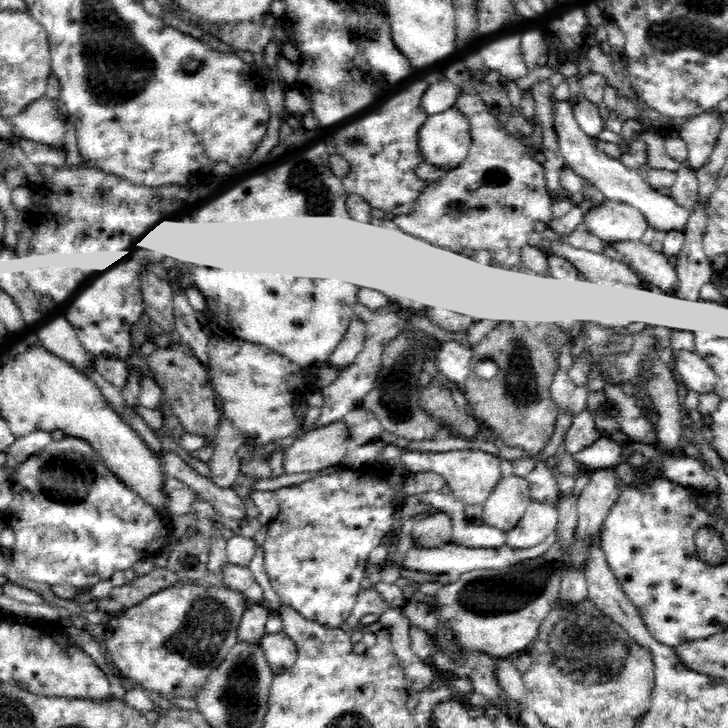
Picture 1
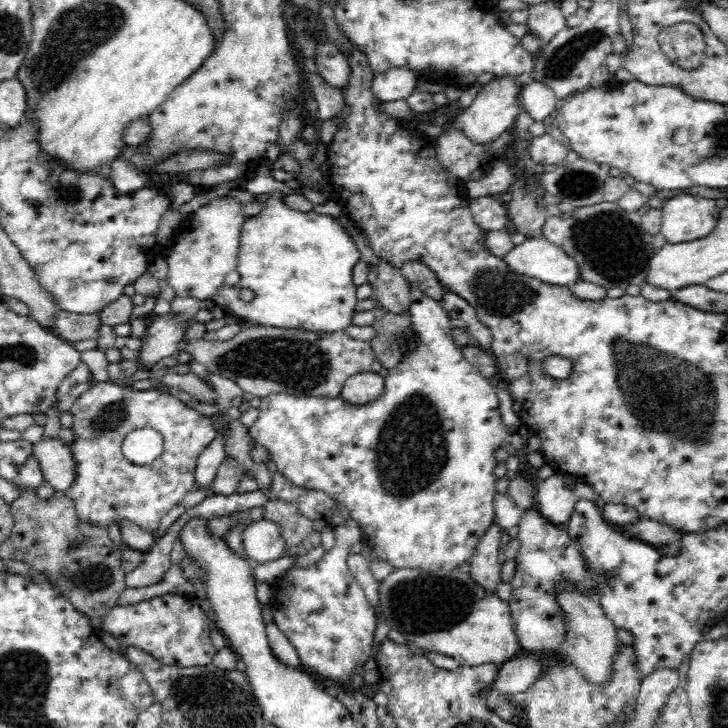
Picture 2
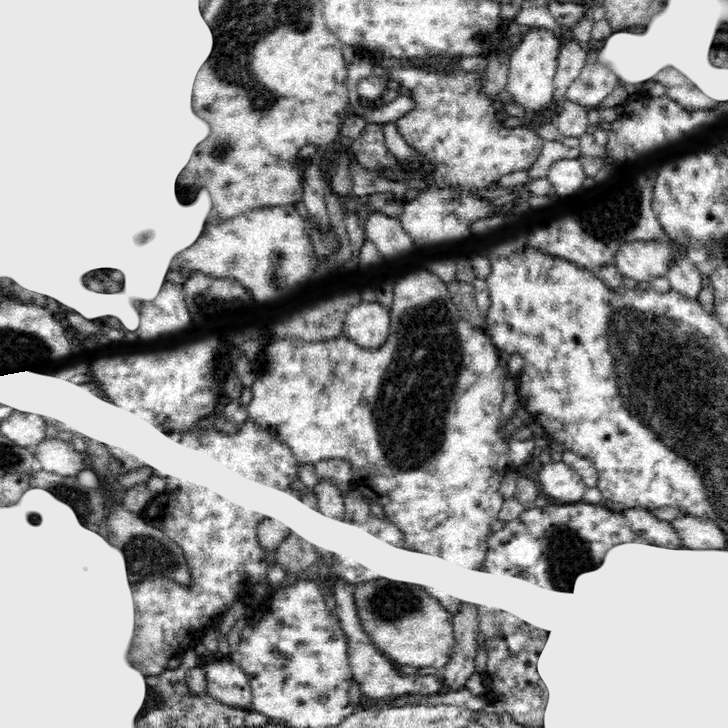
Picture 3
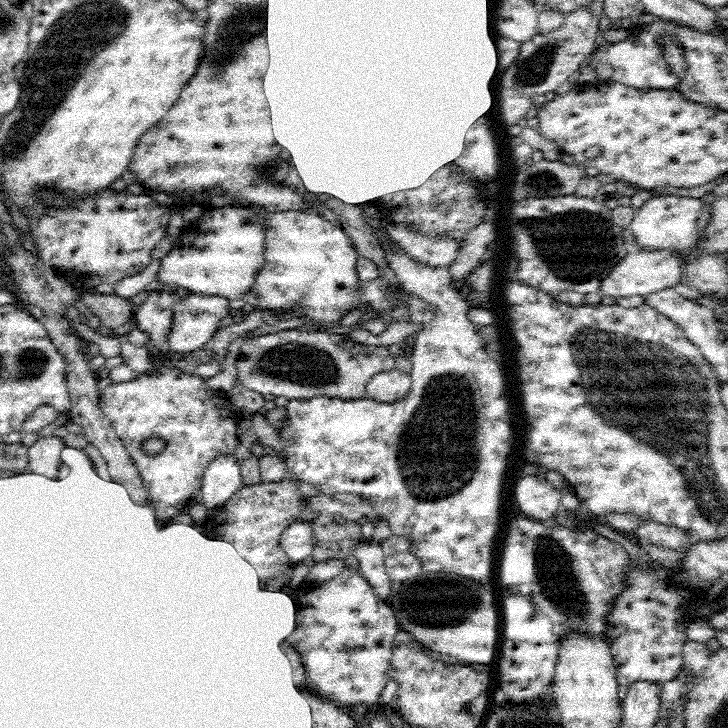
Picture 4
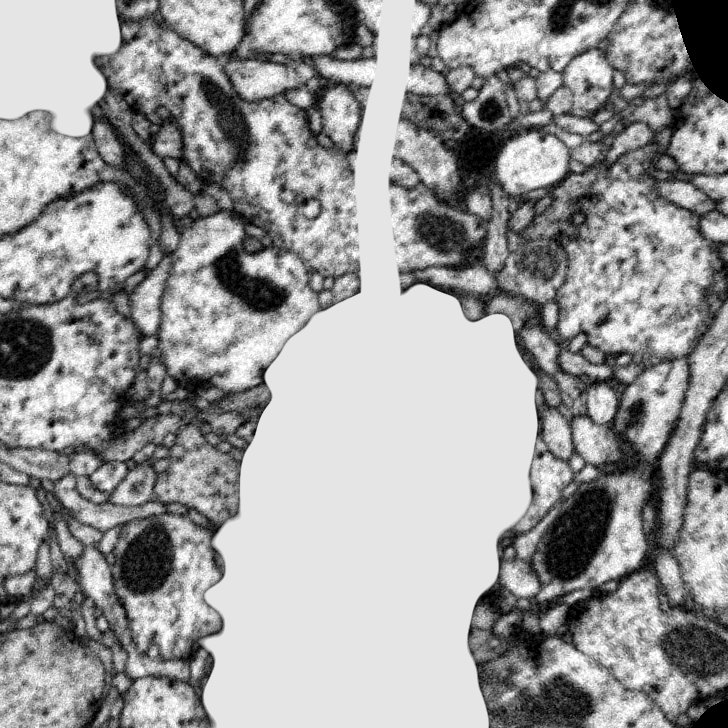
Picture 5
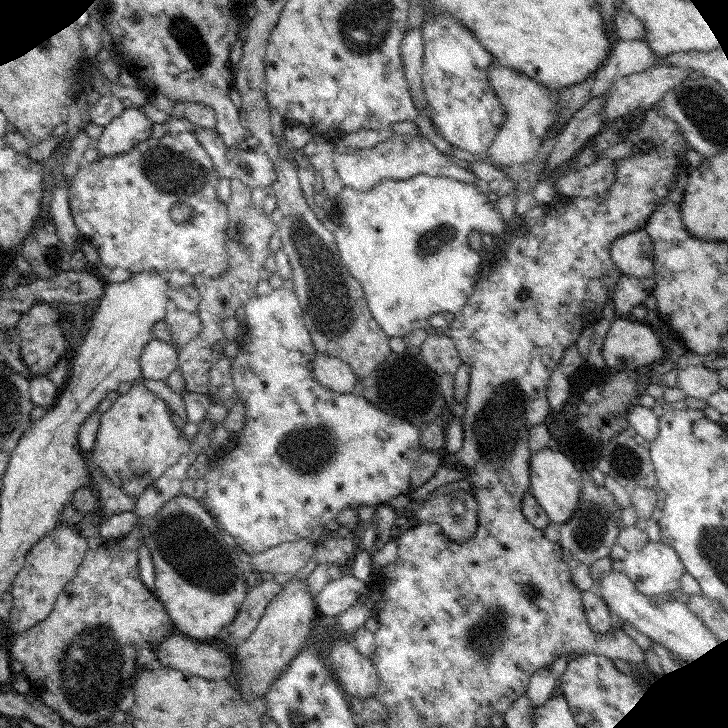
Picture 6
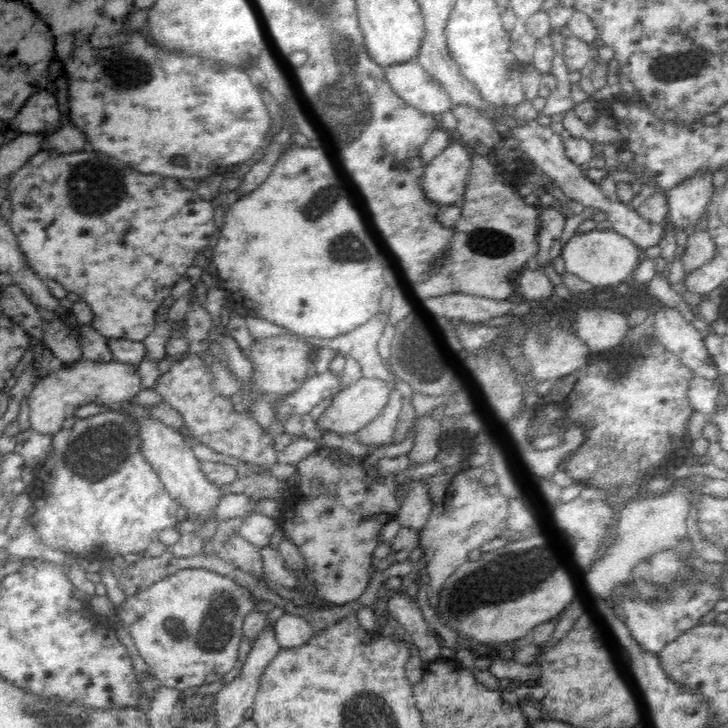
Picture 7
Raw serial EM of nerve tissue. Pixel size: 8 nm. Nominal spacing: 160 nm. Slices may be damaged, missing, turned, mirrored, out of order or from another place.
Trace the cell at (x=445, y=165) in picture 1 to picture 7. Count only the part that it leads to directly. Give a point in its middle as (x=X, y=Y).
(x=445, y=179)

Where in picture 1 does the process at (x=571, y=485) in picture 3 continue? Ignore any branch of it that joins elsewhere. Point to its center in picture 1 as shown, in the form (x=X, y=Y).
(x=540, y=522)

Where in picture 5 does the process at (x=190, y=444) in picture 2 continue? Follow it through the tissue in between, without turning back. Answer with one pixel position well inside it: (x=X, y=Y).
(x=166, y=575)

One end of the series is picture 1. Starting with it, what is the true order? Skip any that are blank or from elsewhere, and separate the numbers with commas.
1, 7, 5, 6, 2, 4, 3

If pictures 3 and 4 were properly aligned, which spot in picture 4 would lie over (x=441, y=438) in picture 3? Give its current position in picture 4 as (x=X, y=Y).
(x=473, y=467)

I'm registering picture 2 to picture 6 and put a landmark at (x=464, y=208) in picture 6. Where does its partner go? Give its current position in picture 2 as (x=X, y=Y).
(x=279, y=199)

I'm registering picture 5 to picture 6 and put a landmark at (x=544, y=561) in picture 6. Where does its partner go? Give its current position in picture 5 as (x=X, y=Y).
(x=583, y=194)

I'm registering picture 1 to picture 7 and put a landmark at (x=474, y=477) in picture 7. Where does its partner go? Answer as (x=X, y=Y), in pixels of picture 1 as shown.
(x=443, y=508)

